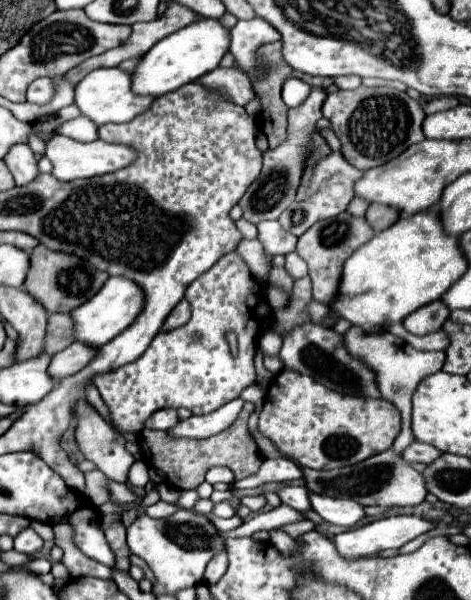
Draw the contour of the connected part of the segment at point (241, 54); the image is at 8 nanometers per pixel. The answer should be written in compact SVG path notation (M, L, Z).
M252 18L252 20L240 20L232 30L232 46L230 52L236 58L248 74L256 74L256 46L268 44L280 40L280 34L268 26L262 18Z

